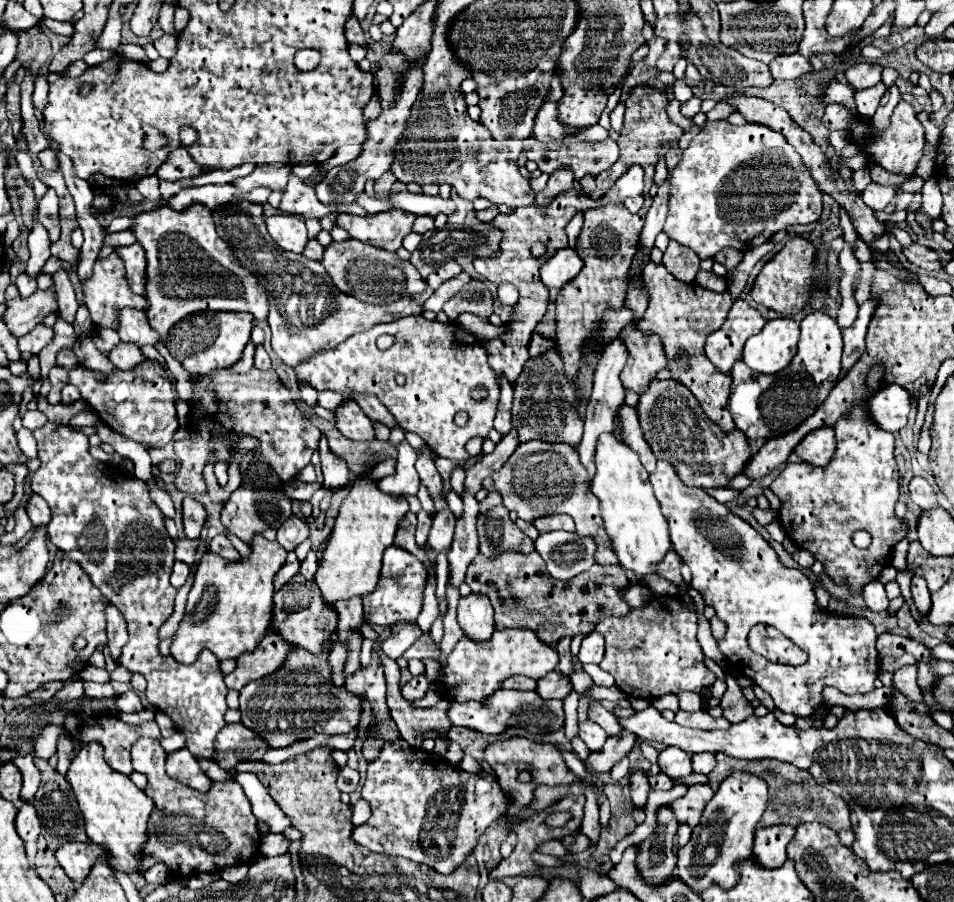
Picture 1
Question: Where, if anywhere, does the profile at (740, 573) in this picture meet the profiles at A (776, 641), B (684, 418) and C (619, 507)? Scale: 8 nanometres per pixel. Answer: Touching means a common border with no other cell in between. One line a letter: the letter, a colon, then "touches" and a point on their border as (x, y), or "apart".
A: touches (781, 634)
B: touches (677, 474)
C: touches (660, 510)

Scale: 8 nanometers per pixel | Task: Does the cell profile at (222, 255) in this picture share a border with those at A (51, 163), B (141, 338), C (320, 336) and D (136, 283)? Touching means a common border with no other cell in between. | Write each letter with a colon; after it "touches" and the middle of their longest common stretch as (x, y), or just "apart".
A: apart
B: touches (151, 327)
C: touches (241, 263)
D: touches (146, 265)

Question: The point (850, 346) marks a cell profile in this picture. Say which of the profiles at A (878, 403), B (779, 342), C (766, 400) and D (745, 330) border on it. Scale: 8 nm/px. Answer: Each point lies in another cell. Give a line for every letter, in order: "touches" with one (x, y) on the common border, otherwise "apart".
A: apart
B: apart
C: touches (842, 348)
D: apart

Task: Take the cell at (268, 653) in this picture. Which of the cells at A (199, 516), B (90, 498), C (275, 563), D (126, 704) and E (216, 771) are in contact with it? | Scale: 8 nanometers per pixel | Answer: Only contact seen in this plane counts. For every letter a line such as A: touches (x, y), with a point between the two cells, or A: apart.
A: apart
B: touches (225, 683)
C: touches (256, 646)
D: apart
E: apart

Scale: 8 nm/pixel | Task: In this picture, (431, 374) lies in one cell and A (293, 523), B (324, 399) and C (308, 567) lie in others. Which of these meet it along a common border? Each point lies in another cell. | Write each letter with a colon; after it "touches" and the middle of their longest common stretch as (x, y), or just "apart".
A: apart
B: touches (335, 391)
C: apart

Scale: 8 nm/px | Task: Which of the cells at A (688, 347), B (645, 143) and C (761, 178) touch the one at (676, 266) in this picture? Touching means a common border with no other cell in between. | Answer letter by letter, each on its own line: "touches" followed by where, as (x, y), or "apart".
A: touches (675, 276)
B: apart
C: touches (687, 246)

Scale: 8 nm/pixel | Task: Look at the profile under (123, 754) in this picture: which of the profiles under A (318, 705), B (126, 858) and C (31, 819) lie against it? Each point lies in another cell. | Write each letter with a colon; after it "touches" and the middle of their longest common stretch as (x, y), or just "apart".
A: apart
B: touches (103, 755)
C: apart

